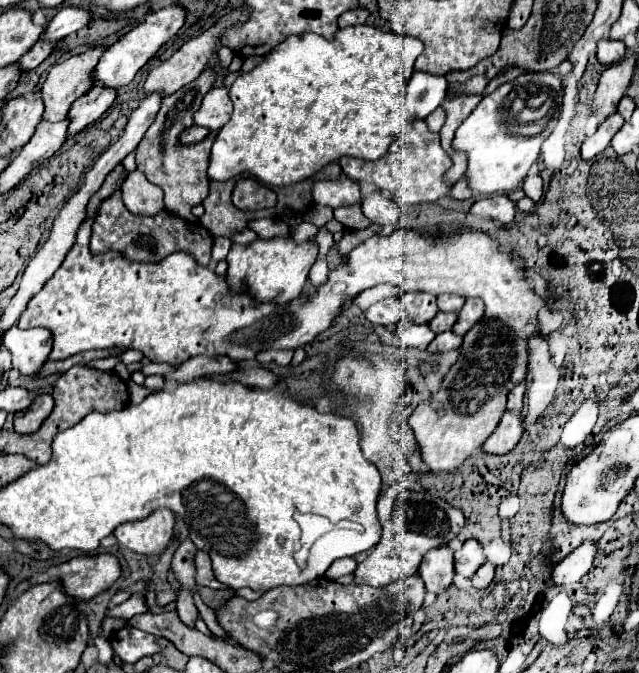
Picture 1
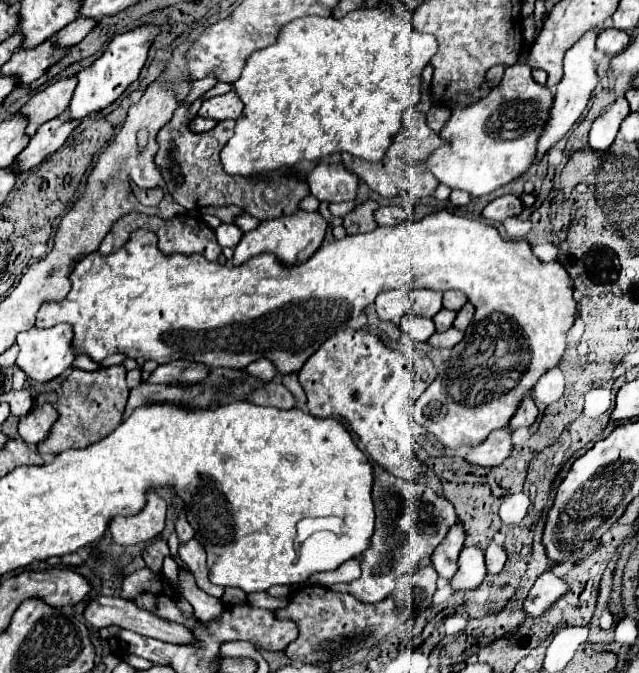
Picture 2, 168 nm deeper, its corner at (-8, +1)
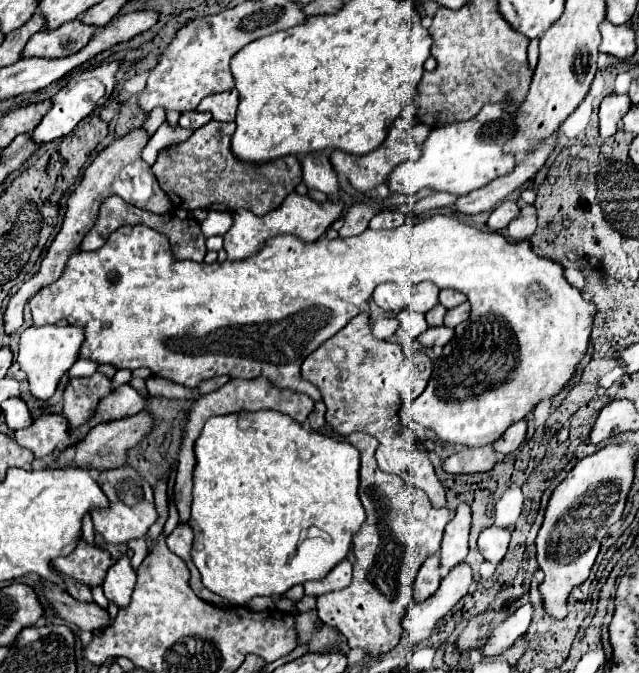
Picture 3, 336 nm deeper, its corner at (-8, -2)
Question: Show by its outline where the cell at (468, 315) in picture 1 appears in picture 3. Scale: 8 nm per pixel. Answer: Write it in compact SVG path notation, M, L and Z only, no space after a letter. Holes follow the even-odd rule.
M464 302L464 304L460 304L460 306L452 308L452 310L448 310L444 324L446 324L448 328L456 328L460 322L468 320L468 316L470 316L470 304Z

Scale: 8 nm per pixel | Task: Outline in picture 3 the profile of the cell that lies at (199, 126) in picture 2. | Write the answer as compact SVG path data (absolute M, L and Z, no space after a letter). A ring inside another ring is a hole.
M192 110L192 112L182 114L182 118L178 120L178 124L180 124L182 128L188 128L188 130L198 130L200 126L208 124L210 120L212 120L212 114L200 114L200 112Z

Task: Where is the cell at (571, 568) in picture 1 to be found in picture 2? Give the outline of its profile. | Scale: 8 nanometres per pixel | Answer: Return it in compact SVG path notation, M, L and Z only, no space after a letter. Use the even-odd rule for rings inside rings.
M552 571L542 573L536 579L534 587L530 589L528 597L524 599L526 617L532 617L532 619L540 617L566 589L568 589L568 585L560 577L556 577Z

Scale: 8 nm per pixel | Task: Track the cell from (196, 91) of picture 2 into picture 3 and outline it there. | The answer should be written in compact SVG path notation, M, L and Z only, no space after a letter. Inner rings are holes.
M154 108L154 110L150 112L148 120L146 120L146 128L148 128L148 132L154 134L164 122L166 122L166 108Z

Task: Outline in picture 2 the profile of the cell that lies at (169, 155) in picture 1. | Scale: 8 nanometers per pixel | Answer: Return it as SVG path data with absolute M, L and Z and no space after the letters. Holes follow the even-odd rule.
M178 107L168 125L158 131L158 153L156 165L162 171L170 195L186 209L200 209L208 205L236 205L244 213L256 219L274 219L280 215L290 215L298 209L298 203L310 193L306 181L292 175L292 171L280 169L256 177L232 177L226 175L220 163L220 151L234 131L234 121L220 121L214 129L206 133L192 133L182 125L188 107Z

